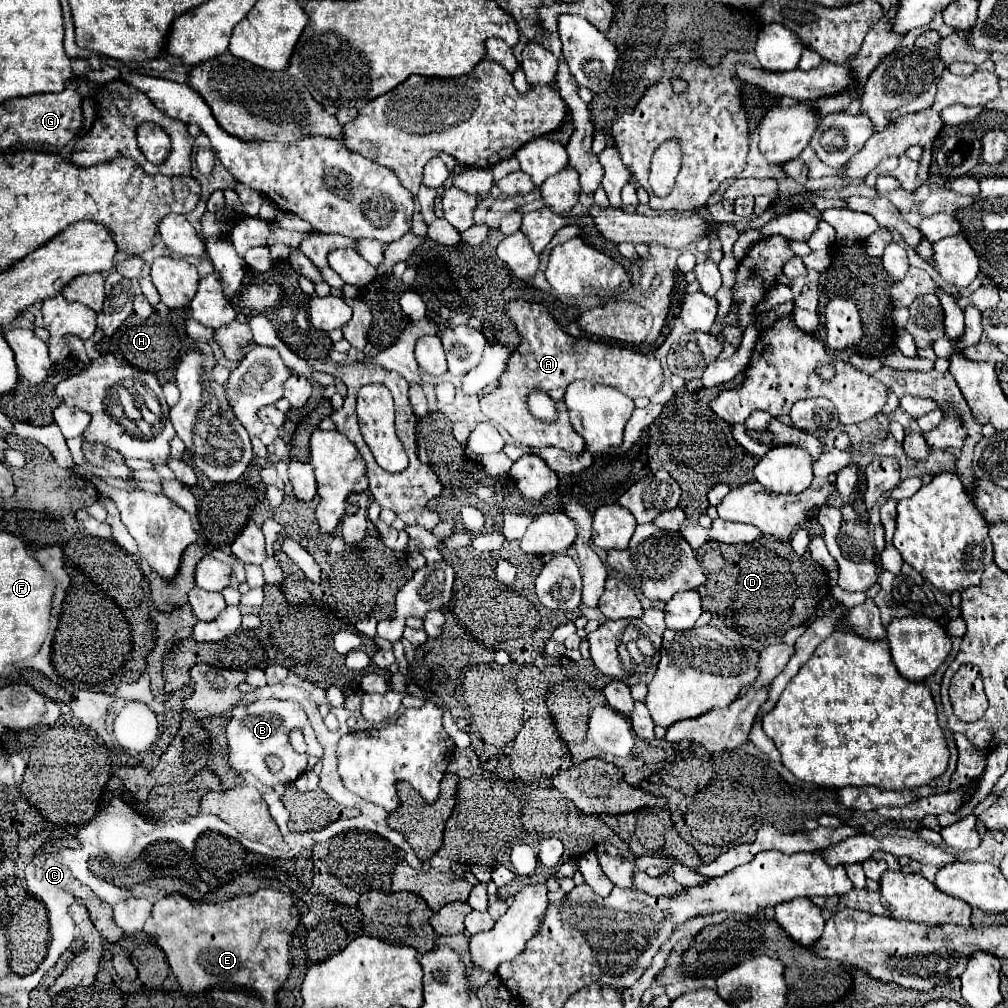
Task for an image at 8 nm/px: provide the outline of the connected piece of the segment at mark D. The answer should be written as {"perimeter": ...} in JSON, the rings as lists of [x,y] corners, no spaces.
{"perimeter":[[[760,536],[752,544],[738,546],[726,546],[722,542],[710,540],[696,550],[696,558],[700,560],[708,578],[706,584],[698,588],[698,594],[702,598],[702,610],[720,618],[726,626],[738,626],[740,636],[756,640],[782,638],[790,628],[800,626],[804,618],[808,618],[830,592],[826,570],[820,564],[812,562],[812,556],[808,552],[804,556],[798,556],[792,550],[790,542],[778,542],[770,536]]]}

